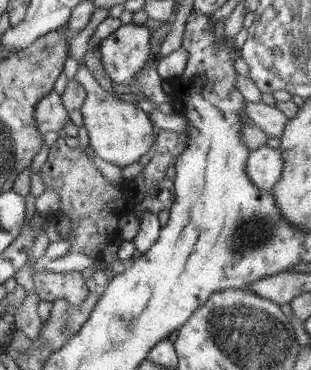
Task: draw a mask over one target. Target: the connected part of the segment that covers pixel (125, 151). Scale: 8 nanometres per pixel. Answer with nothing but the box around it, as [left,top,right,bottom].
[70,28,156,167]

